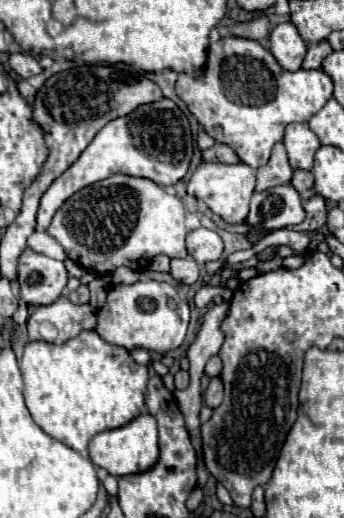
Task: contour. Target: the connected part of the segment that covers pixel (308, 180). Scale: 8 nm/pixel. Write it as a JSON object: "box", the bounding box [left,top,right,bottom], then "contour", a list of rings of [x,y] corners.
{"box":[292,170,316,200],"contour":[[[294,170],[292,186],[298,190],[298,194],[302,196],[302,200],[308,200],[308,198],[312,198],[312,196],[316,194],[316,192],[314,192],[314,174],[312,174],[312,172]]]}

